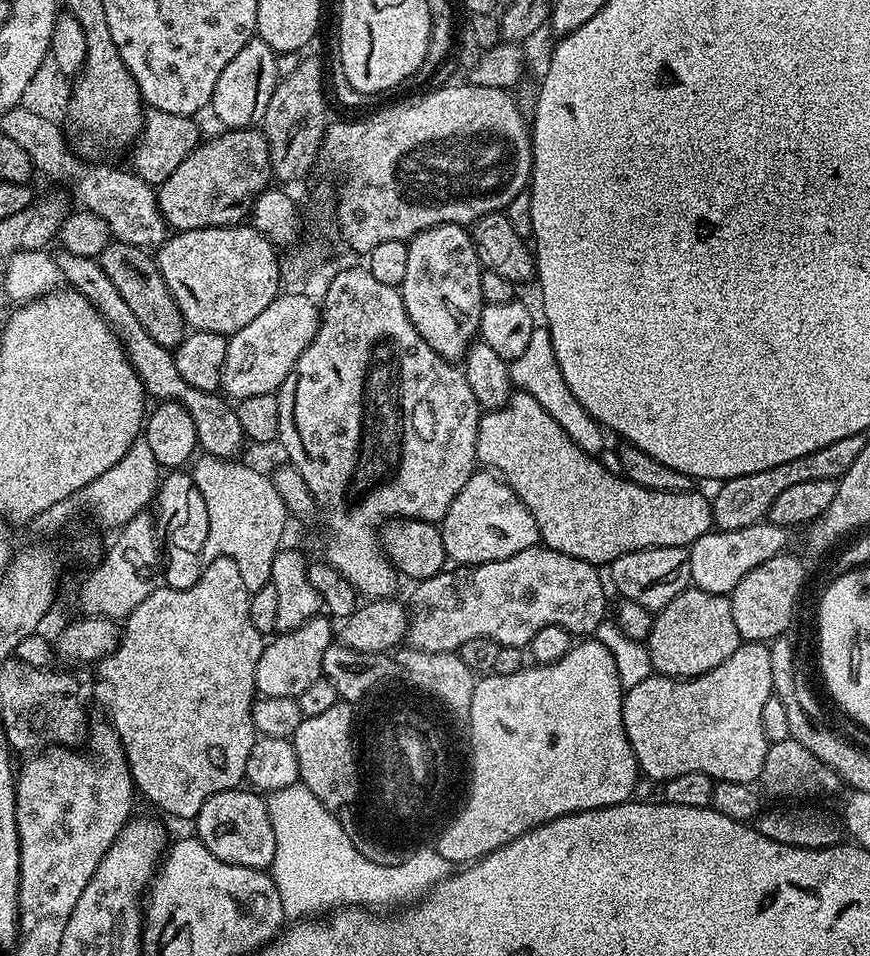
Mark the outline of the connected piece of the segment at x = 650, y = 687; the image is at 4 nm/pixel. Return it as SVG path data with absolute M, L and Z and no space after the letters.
M764 642L741 643L740 648L734 650L734 654L730 654L730 658L726 658L726 662L722 662L717 668L701 676L677 678L675 676L653 674L646 677L642 682L638 682L638 686L627 689L624 694L624 729L628 735L630 746L636 755L639 771L653 782L663 782L674 778L678 774L690 774L690 770L698 770L702 774L711 776L715 781L725 780L726 782L742 782L743 784L752 784L759 781L762 774L762 762L766 762L769 745L766 734L762 730L762 706L765 704L766 698L770 698L773 695L772 650Z

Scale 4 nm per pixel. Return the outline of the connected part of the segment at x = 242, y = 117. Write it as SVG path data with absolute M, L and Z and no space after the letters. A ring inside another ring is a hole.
M253 38L230 58L226 70L218 74L218 86L214 86L210 112L225 129L255 128L263 121L266 106L270 106L270 98L278 83L276 75L276 53L267 42Z

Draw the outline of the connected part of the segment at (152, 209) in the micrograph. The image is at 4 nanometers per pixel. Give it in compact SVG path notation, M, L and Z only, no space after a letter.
M92 168L76 184L76 196L84 203L81 205L98 214L106 222L109 233L122 244L159 246L164 243L170 229L160 212L156 194L157 189L141 176L120 168Z

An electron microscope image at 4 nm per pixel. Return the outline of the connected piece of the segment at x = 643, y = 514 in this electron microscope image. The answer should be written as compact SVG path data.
M513 391L507 404L481 415L476 458L485 469L499 473L504 483L512 487L514 494L518 494L530 514L534 514L541 541L547 547L597 566L611 565L622 554L643 548L688 548L714 528L712 502L707 495L704 497L699 490L646 490L646 486L638 486L624 479L623 475L606 470L595 455L584 452L574 444L529 392Z

